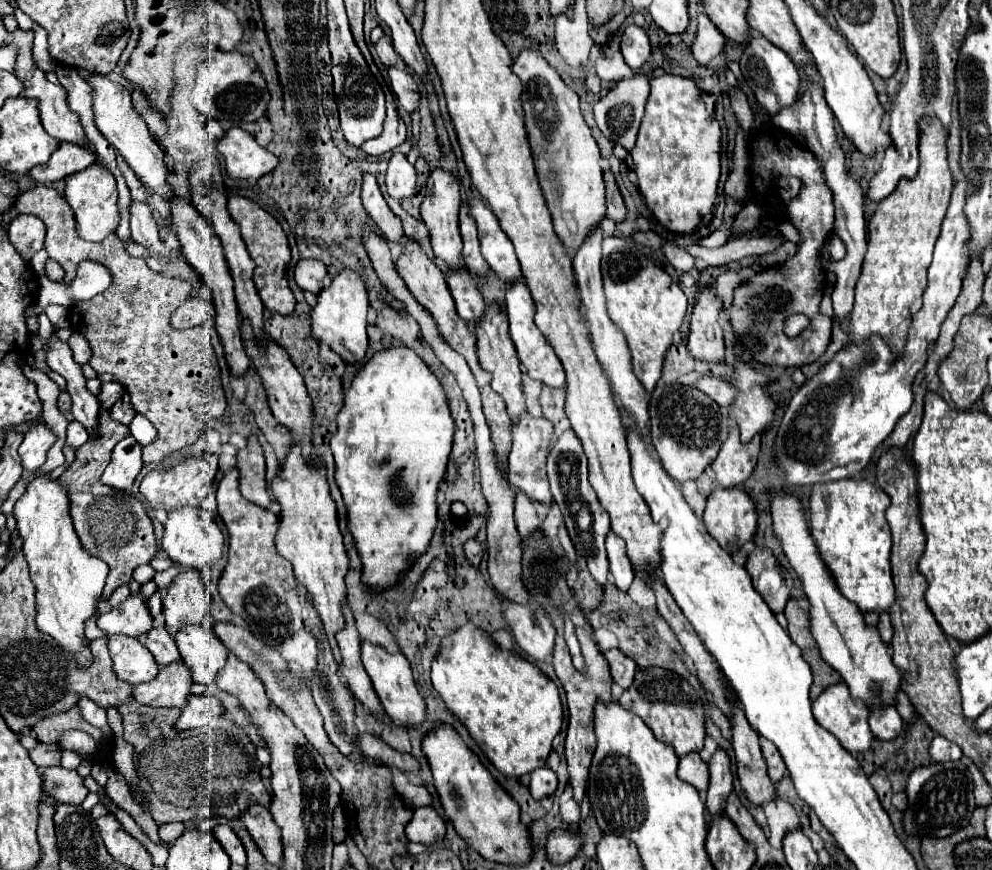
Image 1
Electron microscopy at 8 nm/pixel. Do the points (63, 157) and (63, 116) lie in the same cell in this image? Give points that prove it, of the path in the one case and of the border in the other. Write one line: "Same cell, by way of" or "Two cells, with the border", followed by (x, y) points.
Two cells, with the border (61, 142), (72, 143), (80, 146), (90, 146)

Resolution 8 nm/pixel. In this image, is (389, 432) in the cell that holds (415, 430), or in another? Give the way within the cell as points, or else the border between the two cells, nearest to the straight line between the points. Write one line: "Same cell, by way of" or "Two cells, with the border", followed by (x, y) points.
Same cell, by way of (402, 433)

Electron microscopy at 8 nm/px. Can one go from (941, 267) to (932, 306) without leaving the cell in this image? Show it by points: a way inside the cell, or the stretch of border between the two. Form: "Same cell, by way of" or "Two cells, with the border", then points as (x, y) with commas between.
Same cell, by way of (939, 287)

